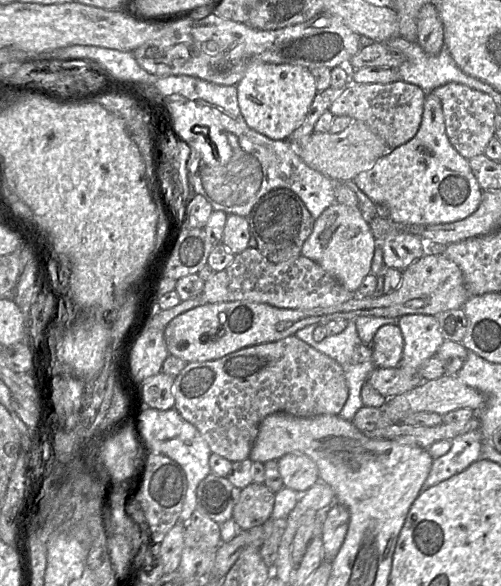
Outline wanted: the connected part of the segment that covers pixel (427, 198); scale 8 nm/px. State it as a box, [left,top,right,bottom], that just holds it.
[353,92,483,226]

